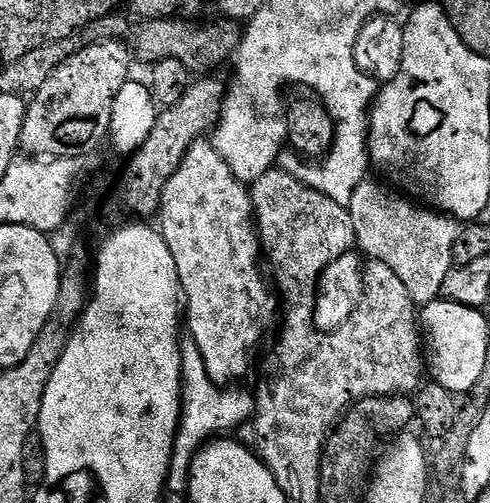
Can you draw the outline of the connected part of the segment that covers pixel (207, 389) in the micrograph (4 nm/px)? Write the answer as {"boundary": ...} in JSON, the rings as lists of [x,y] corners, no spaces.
{"boundary":[[[192,338],[182,341],[182,416],[179,421],[180,454],[191,459],[211,438],[236,429],[254,416],[255,397],[238,388],[221,388],[208,374],[204,358]]]}

